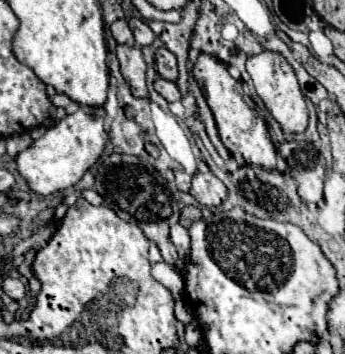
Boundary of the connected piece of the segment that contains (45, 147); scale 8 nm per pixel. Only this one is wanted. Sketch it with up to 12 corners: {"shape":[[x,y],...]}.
{"shape":[[80,106],[16,156],[40,196],[76,186],[108,142]]}

